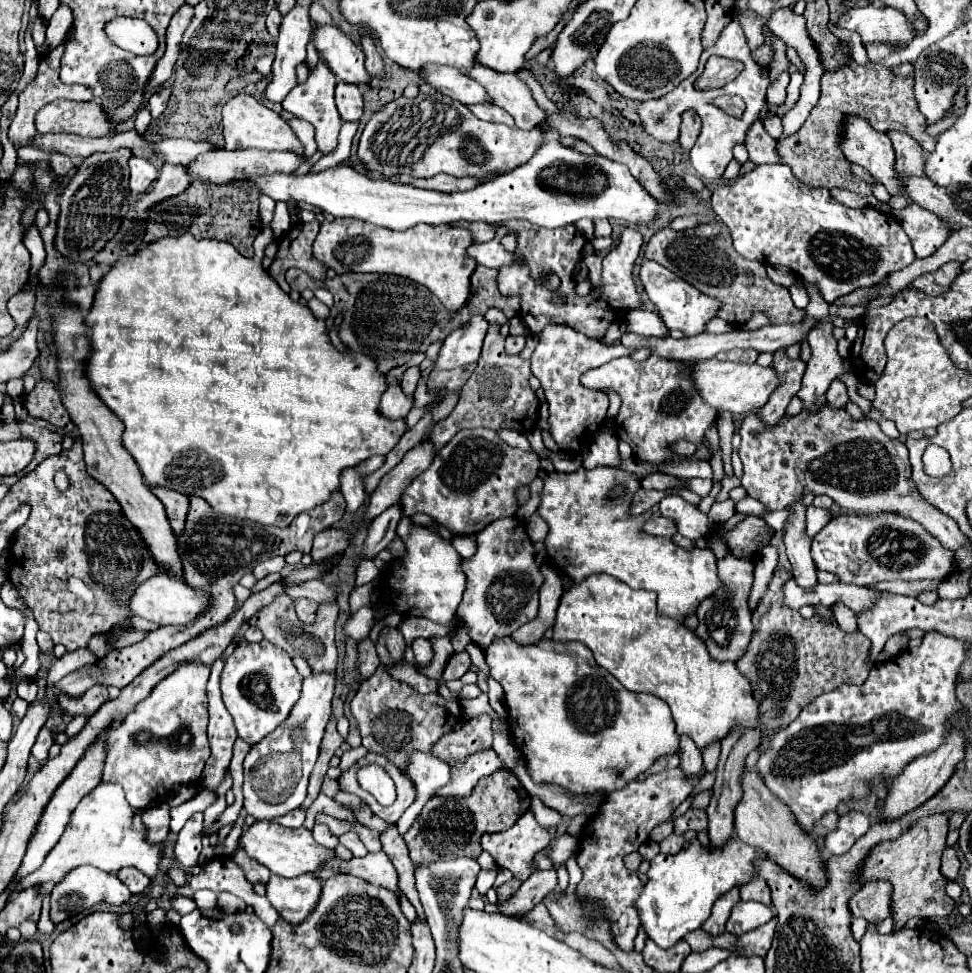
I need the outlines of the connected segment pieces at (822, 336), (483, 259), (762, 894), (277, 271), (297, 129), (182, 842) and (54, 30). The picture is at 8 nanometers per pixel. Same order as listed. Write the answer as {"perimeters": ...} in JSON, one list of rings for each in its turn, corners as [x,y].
{"perimeters":[[[[823,322],[815,330],[811,330],[807,342],[811,346],[811,360],[807,362],[807,370],[803,376],[801,390],[797,392],[799,400],[803,402],[803,410],[815,412],[819,410],[827,398],[829,384],[843,372],[851,370],[849,362],[843,362],[841,356],[837,354],[837,342],[831,334],[833,324]]],[[[500,227],[496,231],[495,240],[485,242],[485,244],[473,244],[469,246],[467,254],[471,258],[477,260],[477,264],[483,264],[487,268],[503,268],[503,266],[511,266],[515,262],[519,262],[519,258],[513,252],[507,252],[501,246],[501,238],[507,234],[507,230]]],[[[753,878],[751,882],[747,882],[747,886],[741,886],[741,900],[755,900],[771,906],[771,894],[767,882],[763,878]]],[[[315,220],[311,224],[293,226],[279,242],[279,252],[269,268],[269,274],[273,274],[275,282],[281,286],[283,292],[289,290],[289,284],[285,282],[285,272],[289,268],[299,268],[305,270],[315,280],[325,280],[327,266],[323,266],[323,262],[319,262],[311,254],[311,246],[317,234],[319,234],[319,222]]],[[[297,118],[289,120],[289,126],[293,128],[297,138],[305,146],[305,154],[313,156],[317,152],[317,144],[315,144],[315,138],[313,138],[313,126],[309,122],[303,122],[303,120],[297,120]]],[[[193,814],[183,830],[179,832],[177,844],[175,844],[175,858],[185,866],[193,868],[197,866],[199,854],[201,854],[201,828],[203,828],[203,814]]],[[[59,6],[57,12],[53,14],[53,18],[49,20],[49,26],[47,26],[47,40],[43,44],[43,48],[37,48],[37,52],[43,52],[43,50],[51,50],[51,48],[57,48],[63,38],[67,36],[67,30],[73,22],[73,16],[71,16],[71,10],[67,6]]]]}

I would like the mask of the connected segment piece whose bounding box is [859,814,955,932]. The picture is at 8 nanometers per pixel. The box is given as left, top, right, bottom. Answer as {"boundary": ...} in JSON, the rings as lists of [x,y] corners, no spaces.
{"boundary":[[[933,814],[925,816],[919,824],[911,826],[911,830],[905,830],[899,838],[893,842],[881,842],[867,854],[867,860],[861,864],[861,882],[867,884],[871,880],[887,880],[893,886],[893,932],[905,928],[905,924],[911,918],[947,918],[955,902],[945,894],[947,878],[939,872],[939,860],[941,852],[945,848],[945,838],[949,830],[949,814]]]}

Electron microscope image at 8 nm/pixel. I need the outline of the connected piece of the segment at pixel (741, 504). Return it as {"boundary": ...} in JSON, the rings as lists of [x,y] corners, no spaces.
{"boundary":[[[745,496],[743,500],[737,502],[737,512],[743,512],[743,514],[763,514],[765,508],[763,508],[763,504],[759,504],[759,500],[753,500],[751,496]]]}

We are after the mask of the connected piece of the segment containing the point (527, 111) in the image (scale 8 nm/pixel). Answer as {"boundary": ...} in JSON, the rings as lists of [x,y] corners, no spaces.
{"boundary":[[[475,62],[469,76],[475,82],[481,82],[491,94],[493,102],[515,118],[517,128],[531,130],[535,126],[549,126],[547,114],[543,114],[543,110],[535,104],[527,84],[515,74],[501,74]]]}

